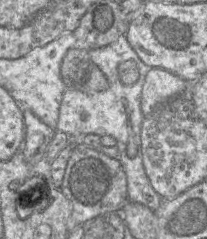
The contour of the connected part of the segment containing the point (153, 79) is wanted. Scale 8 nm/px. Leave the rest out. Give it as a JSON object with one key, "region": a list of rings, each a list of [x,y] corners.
{"region":[[[152,67],[144,80],[141,94],[141,110],[144,116],[154,112],[159,106],[180,95],[187,87],[187,81],[175,74]]]}

